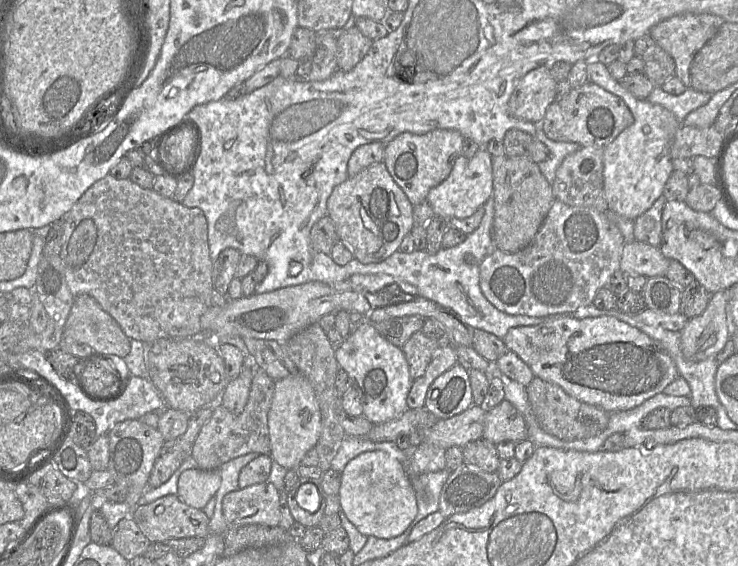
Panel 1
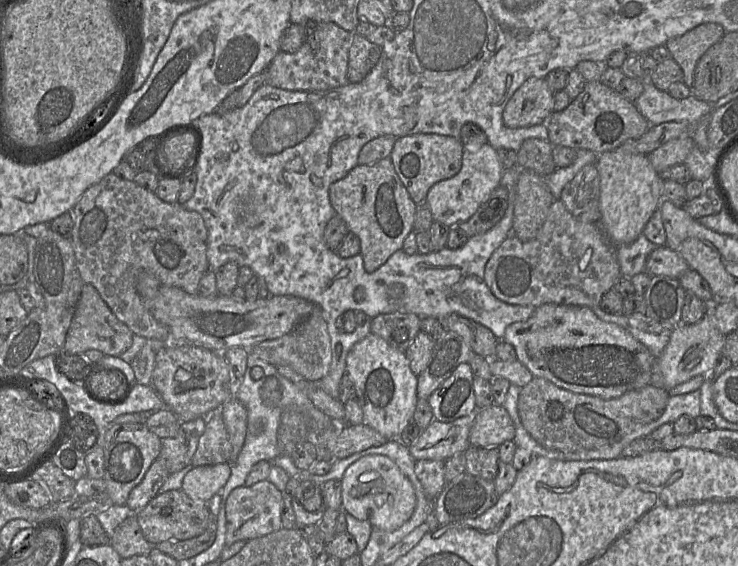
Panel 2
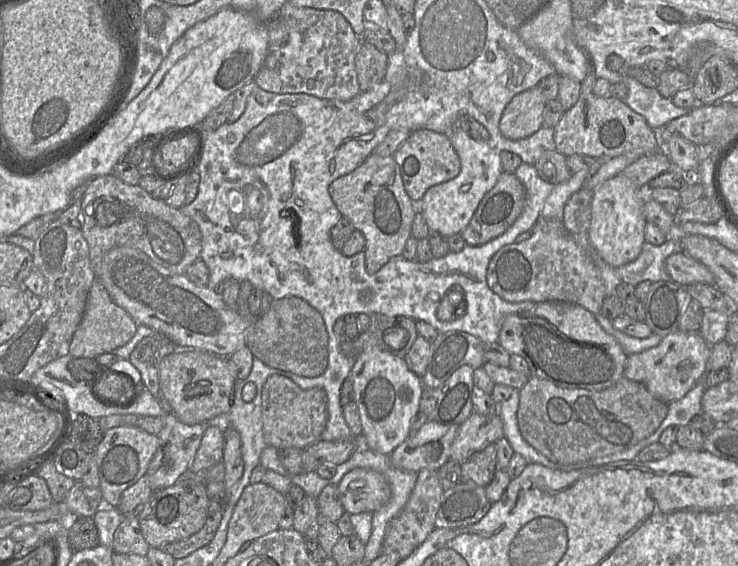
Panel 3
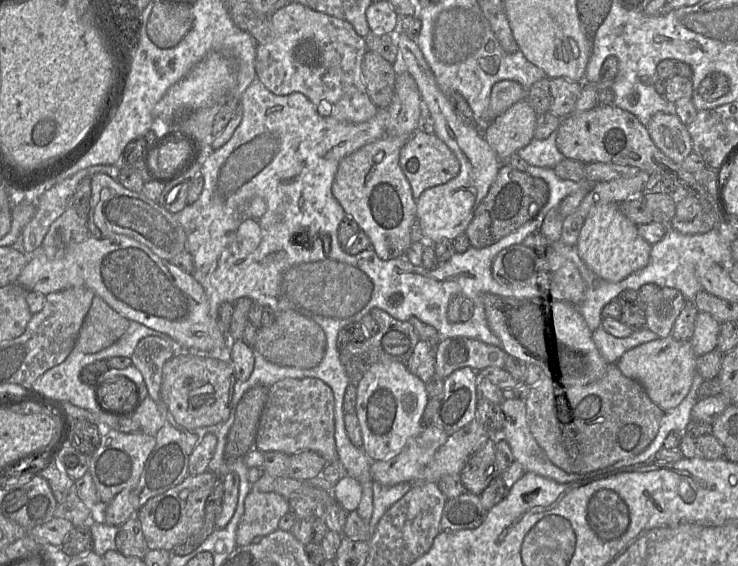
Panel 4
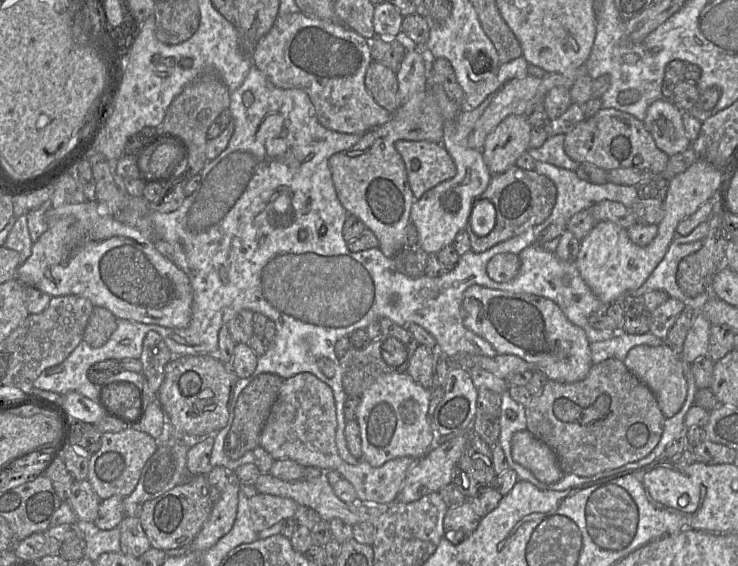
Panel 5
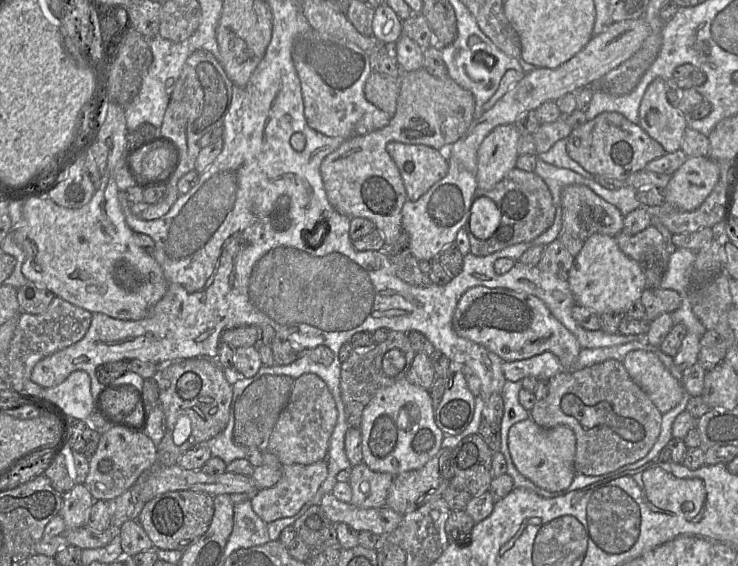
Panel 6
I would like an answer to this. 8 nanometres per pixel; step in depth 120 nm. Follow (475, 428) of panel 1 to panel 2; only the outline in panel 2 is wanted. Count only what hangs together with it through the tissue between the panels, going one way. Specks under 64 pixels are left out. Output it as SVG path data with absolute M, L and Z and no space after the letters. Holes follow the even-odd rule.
M464 416L452 422L433 420L408 449L416 461L445 461L455 454L464 454L470 446L471 425L472 416Z

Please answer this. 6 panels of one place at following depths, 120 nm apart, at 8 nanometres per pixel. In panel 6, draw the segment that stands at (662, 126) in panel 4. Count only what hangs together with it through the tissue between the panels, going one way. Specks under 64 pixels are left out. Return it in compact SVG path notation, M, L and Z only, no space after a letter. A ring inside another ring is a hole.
M656 78L647 87L639 107L639 125L654 140L662 145L666 153L681 149L681 141L688 127L686 116L674 108L667 99L668 81Z

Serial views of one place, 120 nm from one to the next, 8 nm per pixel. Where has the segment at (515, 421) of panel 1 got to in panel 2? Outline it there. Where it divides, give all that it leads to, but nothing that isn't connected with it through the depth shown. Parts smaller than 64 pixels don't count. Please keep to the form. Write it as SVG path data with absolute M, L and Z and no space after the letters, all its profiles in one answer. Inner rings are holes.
M502 405L477 409L472 415L470 446L496 447L515 437L515 425Z

